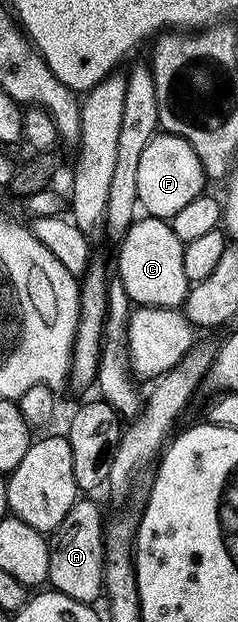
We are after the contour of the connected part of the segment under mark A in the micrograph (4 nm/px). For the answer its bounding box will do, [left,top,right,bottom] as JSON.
[48,497,106,604]

